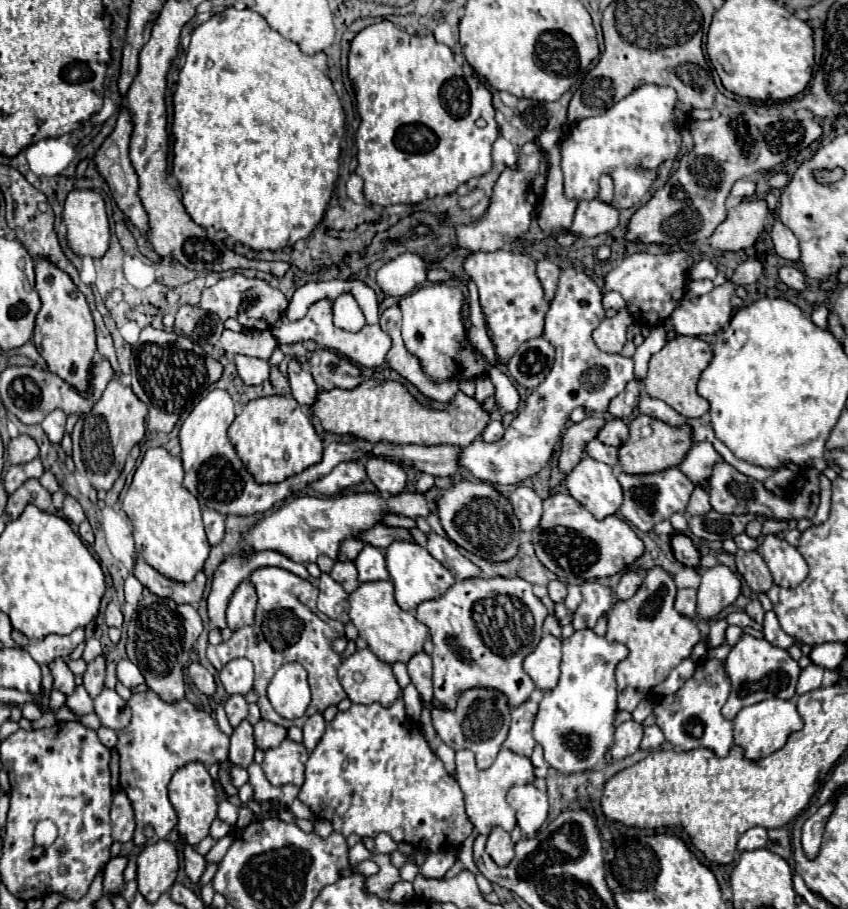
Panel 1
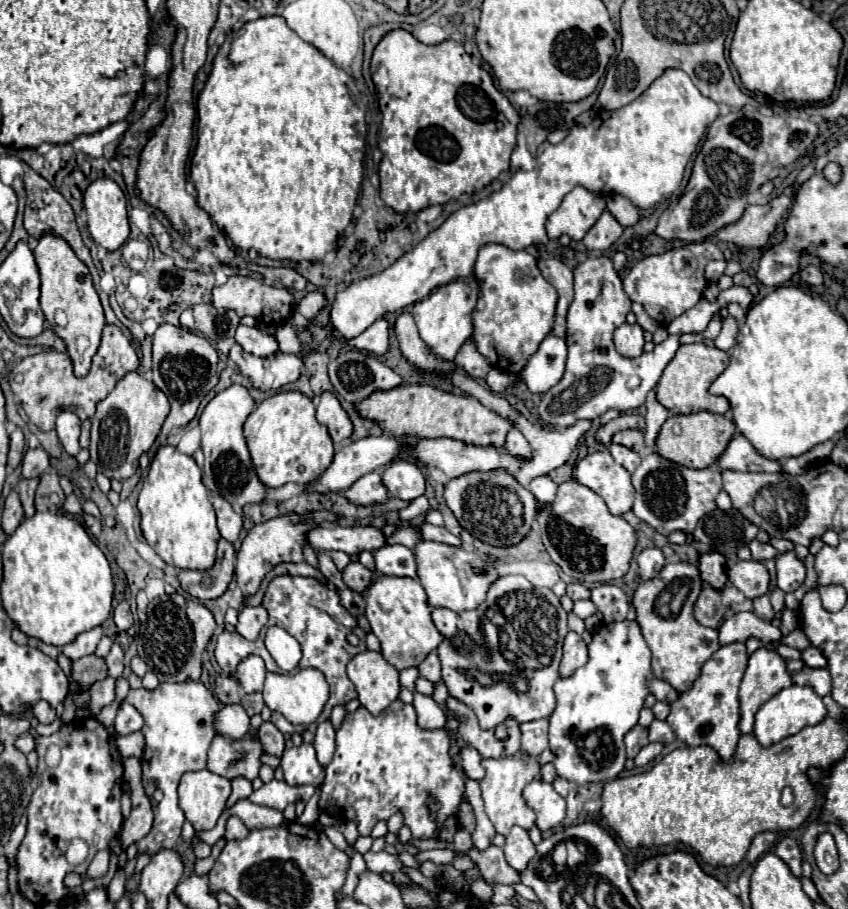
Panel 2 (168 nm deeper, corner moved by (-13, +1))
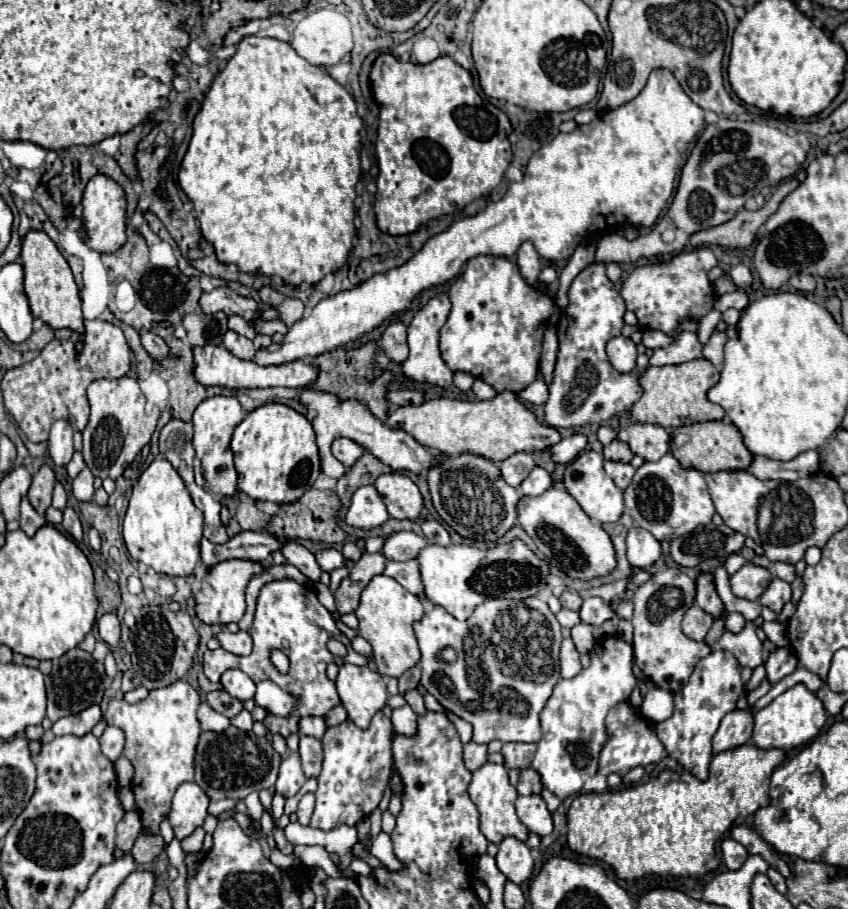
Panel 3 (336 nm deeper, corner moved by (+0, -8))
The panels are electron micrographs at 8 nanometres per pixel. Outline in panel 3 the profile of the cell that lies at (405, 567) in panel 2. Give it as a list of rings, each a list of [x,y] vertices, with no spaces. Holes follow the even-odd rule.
[[[387,561],[383,575],[393,577],[409,593],[423,599],[423,583],[419,579],[419,565],[415,561]]]

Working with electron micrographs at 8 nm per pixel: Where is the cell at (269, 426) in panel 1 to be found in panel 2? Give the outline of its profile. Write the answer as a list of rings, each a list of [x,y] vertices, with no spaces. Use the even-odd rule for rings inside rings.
[[[278,392],[266,398],[244,422],[244,436],[254,470],[264,486],[280,488],[286,482],[310,484],[332,464],[332,438],[328,428],[318,424],[316,408],[300,392]]]

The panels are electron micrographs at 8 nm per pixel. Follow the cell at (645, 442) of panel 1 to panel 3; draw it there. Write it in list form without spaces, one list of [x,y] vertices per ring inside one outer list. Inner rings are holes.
[[[705,421],[705,423],[695,423],[693,427],[679,427],[673,429],[673,439],[671,439],[671,453],[673,457],[681,463],[685,469],[697,469],[701,473],[711,473],[711,471],[721,471],[721,469],[737,469],[743,471],[747,463],[751,463],[751,453],[743,445],[743,439],[737,431],[735,425],[723,423],[723,421]],[[679,433],[685,435],[683,443],[675,443],[673,439],[681,437]]]

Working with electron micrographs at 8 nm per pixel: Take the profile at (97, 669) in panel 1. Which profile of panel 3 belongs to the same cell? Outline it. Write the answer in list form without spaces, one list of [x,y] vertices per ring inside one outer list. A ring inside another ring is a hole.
[[[91,705],[77,715],[67,715],[67,717],[61,717],[59,721],[55,721],[53,733],[55,735],[85,735],[93,729],[93,725],[99,719],[101,719],[99,705]]]

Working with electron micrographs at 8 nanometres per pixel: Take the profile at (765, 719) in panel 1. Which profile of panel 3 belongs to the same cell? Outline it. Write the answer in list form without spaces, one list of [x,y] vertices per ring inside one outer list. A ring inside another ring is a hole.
[[[795,685],[775,697],[767,707],[755,713],[755,727],[751,741],[759,749],[793,749],[799,747],[811,739],[815,739],[821,731],[821,727],[827,721],[827,711],[823,709],[823,703],[817,699],[815,693],[811,693],[805,685]]]

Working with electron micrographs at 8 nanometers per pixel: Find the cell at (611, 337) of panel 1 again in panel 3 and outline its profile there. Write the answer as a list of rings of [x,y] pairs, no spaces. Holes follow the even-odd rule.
[[[613,337],[607,343],[607,355],[611,365],[619,373],[629,373],[635,369],[635,359],[637,359],[637,349],[635,343],[629,337]]]

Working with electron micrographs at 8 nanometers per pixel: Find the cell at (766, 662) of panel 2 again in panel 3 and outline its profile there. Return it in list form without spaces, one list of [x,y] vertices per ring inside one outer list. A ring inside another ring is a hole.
[[[749,705],[747,709],[733,709],[729,711],[723,721],[719,731],[715,733],[713,739],[713,751],[721,753],[725,749],[743,745],[751,739],[751,729],[753,729],[753,707]]]

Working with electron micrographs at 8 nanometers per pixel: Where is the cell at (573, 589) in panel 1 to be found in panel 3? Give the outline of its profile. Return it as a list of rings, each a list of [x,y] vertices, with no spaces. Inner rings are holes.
[[[561,609],[561,611],[557,613],[557,621],[559,621],[561,627],[573,627],[573,625],[581,623],[579,615],[577,615],[575,611],[569,611],[569,609]]]

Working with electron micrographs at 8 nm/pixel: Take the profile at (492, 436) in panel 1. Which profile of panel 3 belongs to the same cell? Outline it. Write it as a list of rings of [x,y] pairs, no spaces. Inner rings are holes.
[[[521,451],[501,463],[501,475],[511,487],[519,487],[519,483],[533,471],[533,467],[535,467],[533,455],[527,451]]]

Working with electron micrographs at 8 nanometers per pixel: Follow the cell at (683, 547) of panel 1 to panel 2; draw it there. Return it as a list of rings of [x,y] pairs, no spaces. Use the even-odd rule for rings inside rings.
[[[718,552],[702,554],[698,568],[700,568],[702,580],[708,582],[714,590],[722,590],[726,586],[728,576],[726,576],[726,560],[722,554]]]

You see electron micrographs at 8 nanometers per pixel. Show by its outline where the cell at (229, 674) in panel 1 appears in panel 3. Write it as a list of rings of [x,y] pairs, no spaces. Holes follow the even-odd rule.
[[[229,669],[221,675],[221,685],[223,689],[233,695],[239,701],[247,701],[253,699],[255,695],[255,683],[251,681],[251,677],[239,669]]]

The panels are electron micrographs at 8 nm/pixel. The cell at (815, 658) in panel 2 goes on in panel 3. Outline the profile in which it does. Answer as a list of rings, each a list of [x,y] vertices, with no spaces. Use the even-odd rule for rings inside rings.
[[[781,647],[781,649],[775,649],[769,655],[769,659],[767,659],[765,665],[767,665],[767,679],[771,683],[777,683],[779,679],[783,679],[785,675],[789,675],[789,673],[795,671],[797,659],[795,659],[795,655],[789,649]]]

